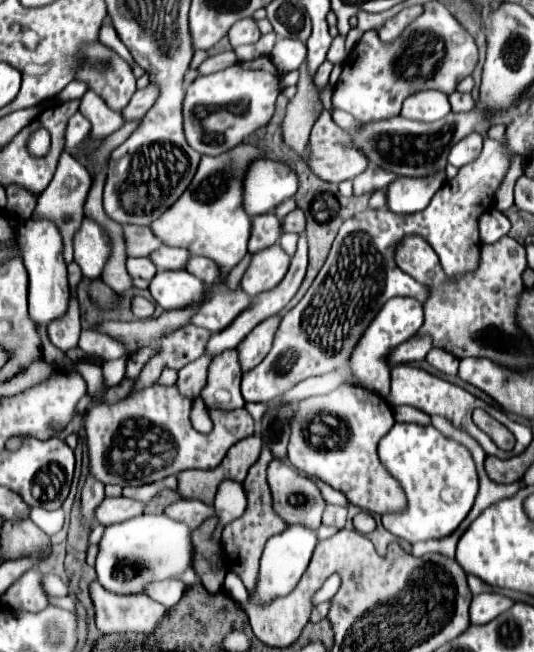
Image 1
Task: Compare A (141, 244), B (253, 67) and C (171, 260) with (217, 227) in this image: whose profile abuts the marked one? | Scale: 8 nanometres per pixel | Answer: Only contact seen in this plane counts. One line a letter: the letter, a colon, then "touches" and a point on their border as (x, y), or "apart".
A: touches (156, 234)
B: touches (224, 151)
C: touches (179, 247)

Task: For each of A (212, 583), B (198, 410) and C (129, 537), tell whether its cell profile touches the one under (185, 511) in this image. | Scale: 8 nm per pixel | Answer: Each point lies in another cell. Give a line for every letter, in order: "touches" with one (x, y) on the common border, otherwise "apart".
A: touches (204, 521)
B: apart
C: touches (178, 520)

